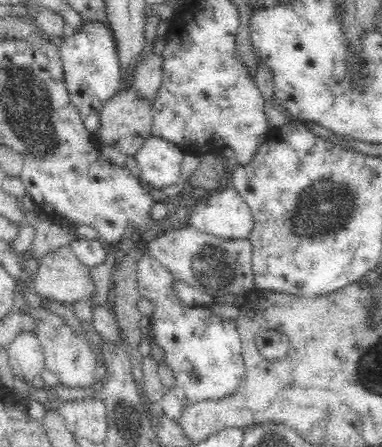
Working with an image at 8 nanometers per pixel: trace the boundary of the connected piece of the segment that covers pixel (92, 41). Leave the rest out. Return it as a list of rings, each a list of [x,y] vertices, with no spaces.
[[[87,21],[82,30],[69,30],[66,33],[66,38],[59,46],[59,55],[71,103],[78,109],[86,130],[92,134],[99,132],[101,108],[121,90],[118,53],[112,31],[105,22]]]

